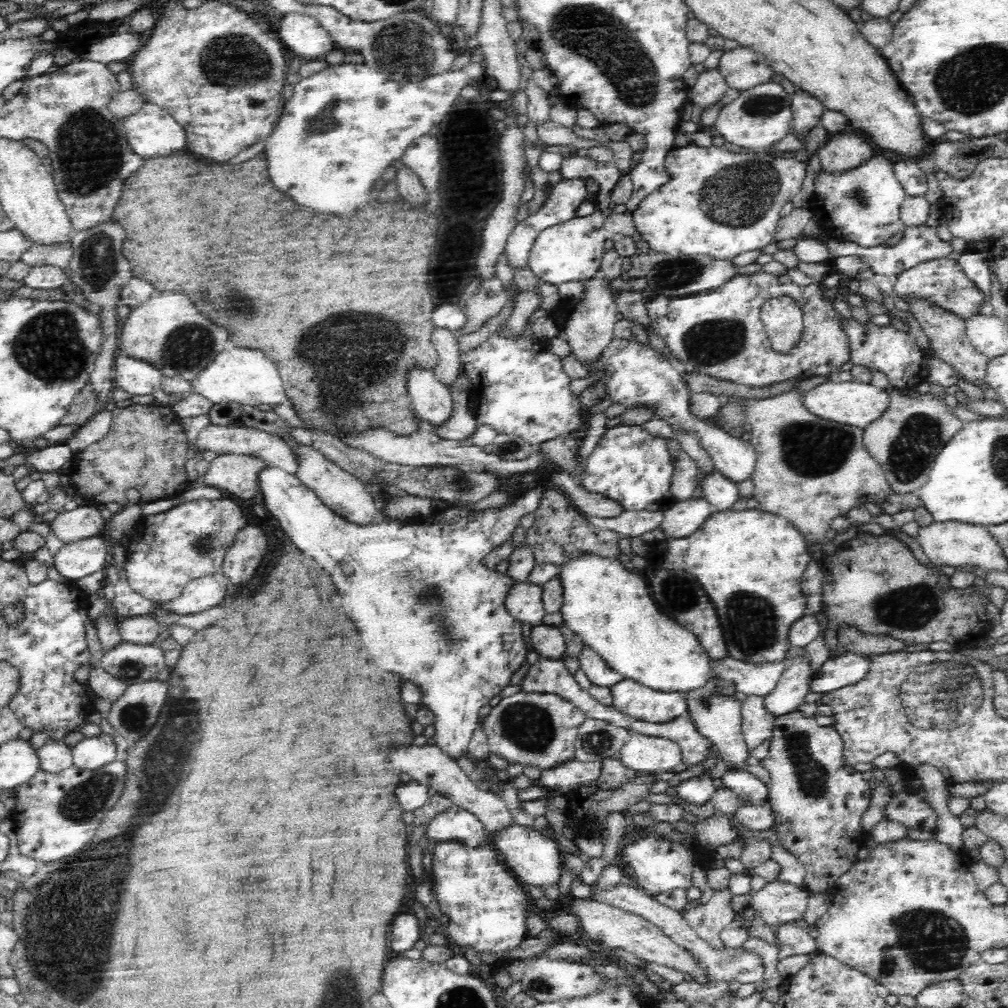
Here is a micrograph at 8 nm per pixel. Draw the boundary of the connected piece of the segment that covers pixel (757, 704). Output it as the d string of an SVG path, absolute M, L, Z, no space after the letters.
M747 696L740 701L743 737L750 751L772 736L775 716L768 712L764 699L762 696Z

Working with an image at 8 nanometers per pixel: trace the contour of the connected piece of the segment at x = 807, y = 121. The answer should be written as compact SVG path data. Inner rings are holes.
M798 90L792 94L791 103L794 112L793 135L806 135L812 131L827 110L822 101L805 91Z

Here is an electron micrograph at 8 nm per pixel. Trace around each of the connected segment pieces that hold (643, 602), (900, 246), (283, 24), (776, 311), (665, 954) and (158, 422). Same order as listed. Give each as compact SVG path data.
M580 556L580 558L570 560L566 566L559 568L559 574L559 577L564 584L564 598L561 611L566 626L568 626L572 632L575 632L578 636L581 636L584 644L587 647L593 648L594 651L601 656L602 660L604 660L608 666L614 670L614 672L618 672L618 675L621 675L626 679L635 680L636 682L642 684L642 686L651 688L655 691L670 693L678 692L684 695L688 694L690 691L701 690L702 687L712 686L710 683L708 683L710 678L717 677L720 679L718 674L714 673L713 660L708 656L708 653L701 645L698 637L693 632L690 632L690 629L684 628L674 619L666 616L659 610L658 606L656 606L656 602L652 600L652 594L650 594L651 589L649 588L649 583L642 573L639 573L638 571L629 571L619 562L609 560L608 558L601 558L600 556Z
M925 224L920 226L904 226L904 238L895 245L878 244L876 246L862 246L857 242L849 240L841 240L837 236L830 236L827 240L827 247L832 258L843 256L858 256L862 259L863 268L868 266L872 272L876 274L884 274L884 276L898 276L905 270L914 268L917 264L928 262L929 260L938 260L948 258L953 251L950 242L943 241L938 237L936 227L930 227Z
M284 12L276 32L276 37L284 43L286 50L296 52L301 60L316 60L334 50L330 33L308 12Z
M779 294L764 300L760 306L760 320L770 350L789 355L804 334L802 310L790 294Z
M569 898L568 906L580 918L581 931L590 941L599 941L605 944L606 947L613 949L621 948L636 954L638 958L643 958L648 962L656 962L657 965L660 963L664 966L670 966L670 968L674 968L674 970L678 970L682 974L690 974L700 984L711 983L707 968L701 964L697 956L693 955L693 952L688 952L680 944L676 944L670 936L666 936L648 920L640 918L640 915L623 911L620 908L610 907L610 905L596 903L594 899Z
M134 404L127 407L115 407L112 410L112 420L108 434L77 452L73 462L70 463L73 488L76 493L90 500L92 504L108 504L117 502L121 505L129 504L126 491L129 488L136 489L140 494L140 503L153 500L170 499L184 493L191 480L185 469L185 461L188 453L186 431L182 426L182 418L174 412L172 406L153 404Z

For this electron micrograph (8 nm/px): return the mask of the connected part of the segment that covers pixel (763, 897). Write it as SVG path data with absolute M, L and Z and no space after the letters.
M775 878L750 893L750 909L769 925L781 925L803 918L809 896L804 886Z

